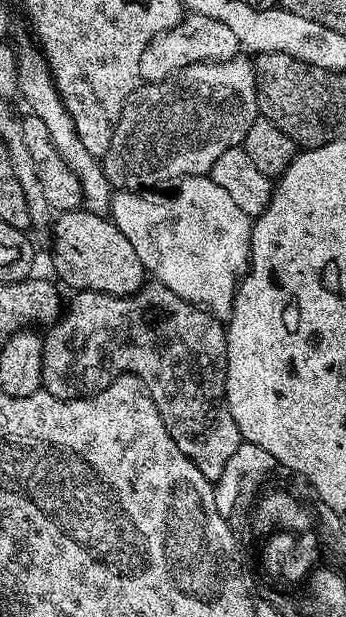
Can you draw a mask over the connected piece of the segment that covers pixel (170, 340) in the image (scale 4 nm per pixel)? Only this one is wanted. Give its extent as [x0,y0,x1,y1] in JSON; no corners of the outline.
[43,281,242,481]

